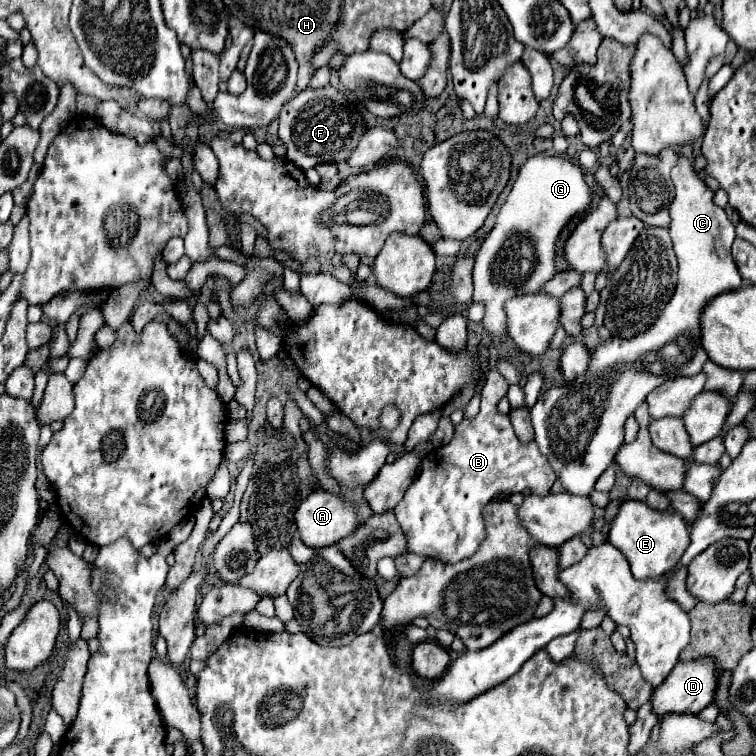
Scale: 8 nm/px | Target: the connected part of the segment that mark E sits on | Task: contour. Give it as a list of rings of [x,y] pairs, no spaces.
[[[624,500],[618,514],[612,520],[608,540],[626,556],[636,580],[658,578],[672,570],[682,558],[684,550],[690,544],[690,532],[686,520],[674,510],[652,510],[646,502]]]

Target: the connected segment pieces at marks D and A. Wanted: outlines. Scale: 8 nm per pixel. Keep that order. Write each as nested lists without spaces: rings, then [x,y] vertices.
[[[712,660],[678,662],[676,668],[672,668],[668,680],[664,680],[660,688],[654,688],[650,698],[652,712],[658,718],[664,718],[668,714],[698,714],[702,708],[712,704],[716,692],[716,678],[718,678],[718,670]]]
[[[312,490],[296,510],[296,526],[300,540],[310,548],[324,548],[338,544],[344,536],[350,536],[356,530],[356,512],[354,508],[340,496],[330,494],[326,490]]]

